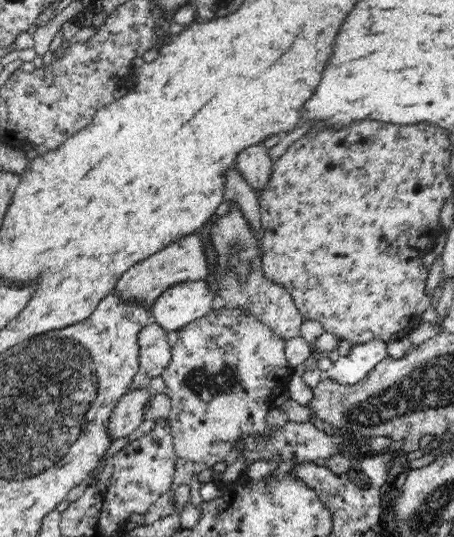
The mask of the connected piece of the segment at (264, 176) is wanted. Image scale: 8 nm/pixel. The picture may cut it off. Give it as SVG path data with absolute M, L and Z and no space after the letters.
M265 145L247 147L236 156L235 168L259 196L269 185L274 161Z

